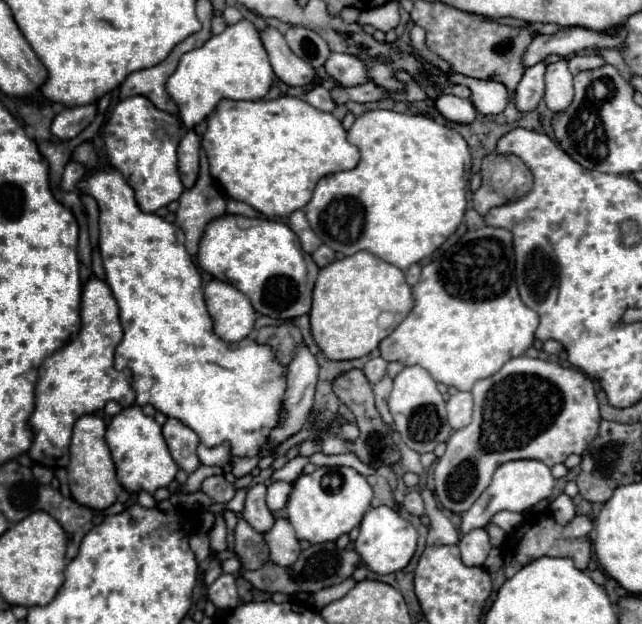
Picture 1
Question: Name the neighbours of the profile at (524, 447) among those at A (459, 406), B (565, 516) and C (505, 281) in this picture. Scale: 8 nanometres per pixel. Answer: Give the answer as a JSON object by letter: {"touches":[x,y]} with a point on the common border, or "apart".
{"A":{"touches":[468,422]},"B":"apart","C":{"touches":[498,370]}}

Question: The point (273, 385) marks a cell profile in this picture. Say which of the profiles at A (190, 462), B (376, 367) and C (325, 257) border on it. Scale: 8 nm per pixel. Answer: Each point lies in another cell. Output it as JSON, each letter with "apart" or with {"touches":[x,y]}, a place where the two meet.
{"A":{"touches":[187,426]},"B":"apart","C":"apart"}

